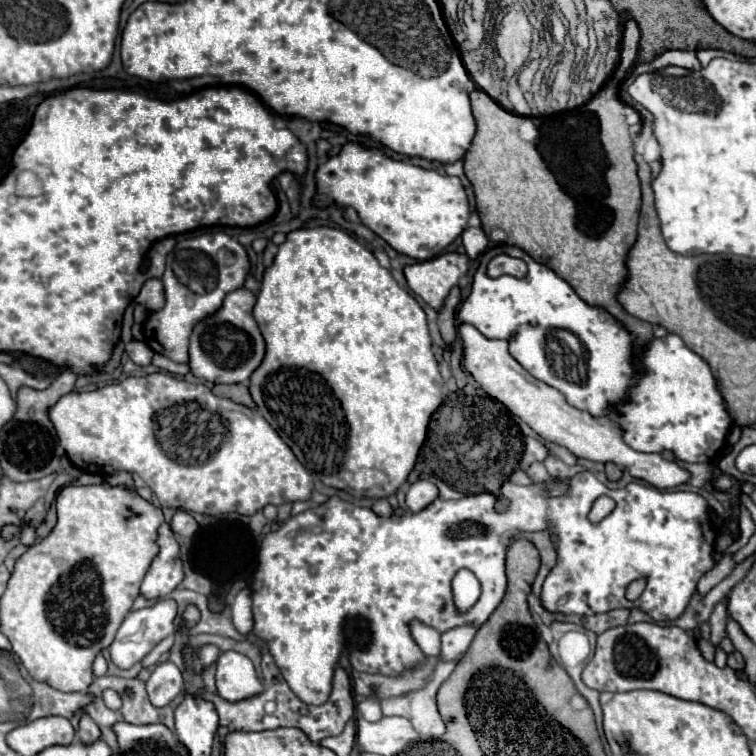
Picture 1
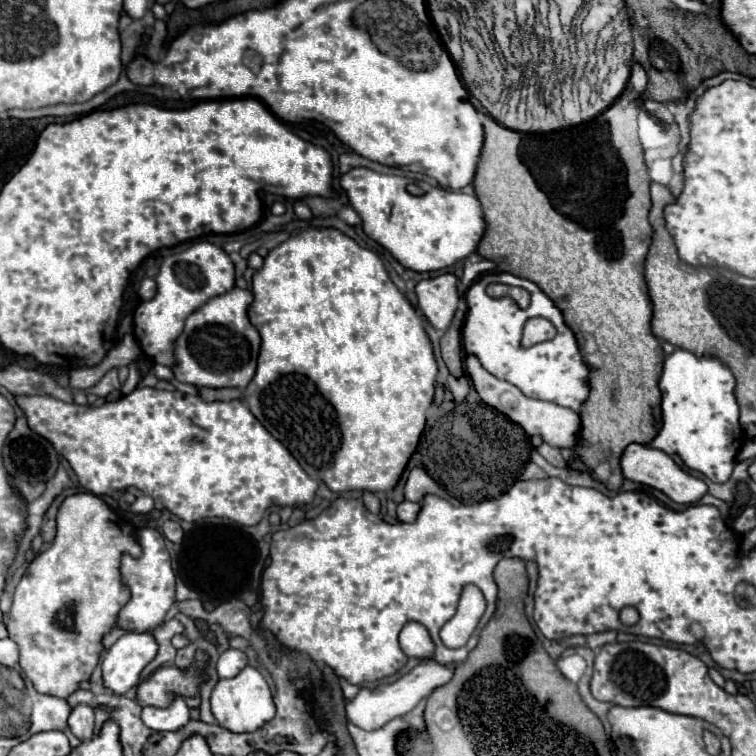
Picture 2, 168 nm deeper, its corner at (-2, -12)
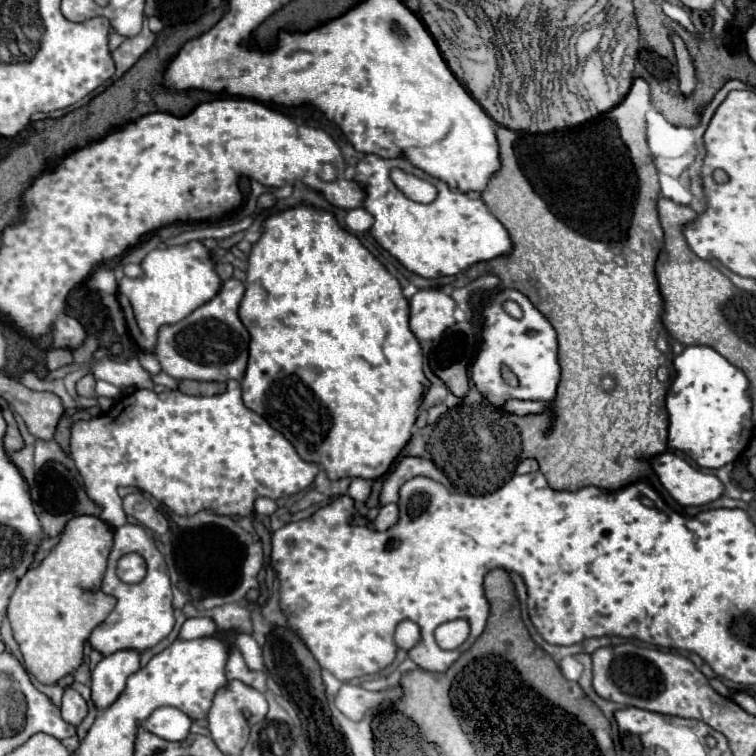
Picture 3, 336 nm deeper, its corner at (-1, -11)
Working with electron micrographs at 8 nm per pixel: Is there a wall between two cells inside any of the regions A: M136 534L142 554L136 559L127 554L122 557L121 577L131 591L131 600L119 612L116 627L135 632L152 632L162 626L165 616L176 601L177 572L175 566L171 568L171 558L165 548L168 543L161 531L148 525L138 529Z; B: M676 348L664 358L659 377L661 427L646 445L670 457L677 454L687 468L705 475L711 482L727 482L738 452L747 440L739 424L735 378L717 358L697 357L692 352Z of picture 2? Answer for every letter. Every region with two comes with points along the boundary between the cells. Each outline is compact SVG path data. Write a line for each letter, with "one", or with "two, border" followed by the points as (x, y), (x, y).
A: one
B: one

